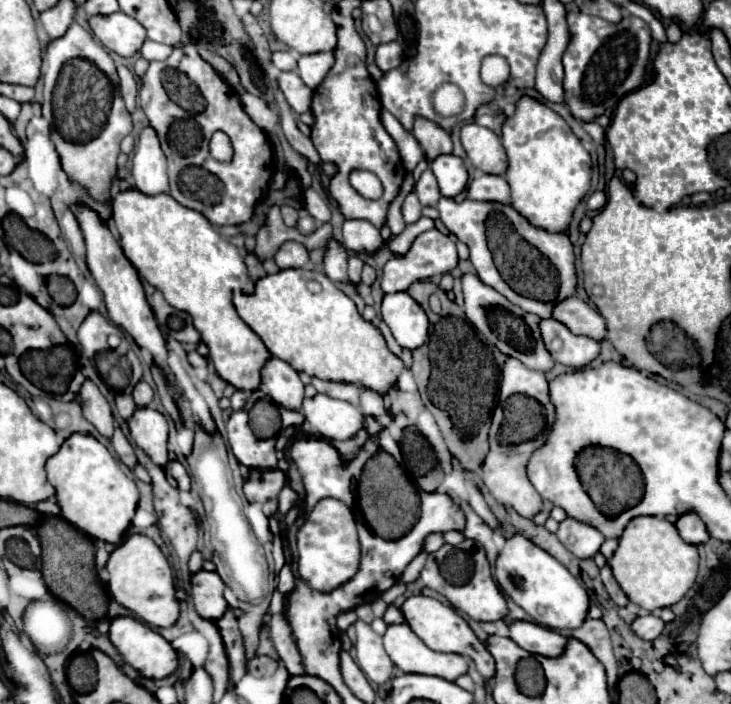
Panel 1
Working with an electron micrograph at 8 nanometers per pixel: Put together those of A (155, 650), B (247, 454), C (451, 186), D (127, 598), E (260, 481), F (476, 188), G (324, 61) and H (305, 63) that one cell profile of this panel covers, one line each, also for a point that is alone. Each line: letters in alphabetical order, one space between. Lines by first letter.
A
B
C
D
E
F
G H

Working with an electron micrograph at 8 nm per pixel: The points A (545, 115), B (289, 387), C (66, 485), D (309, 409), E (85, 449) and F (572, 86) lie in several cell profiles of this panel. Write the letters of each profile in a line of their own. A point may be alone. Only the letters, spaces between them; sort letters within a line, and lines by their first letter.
A
B
C E
D
F

